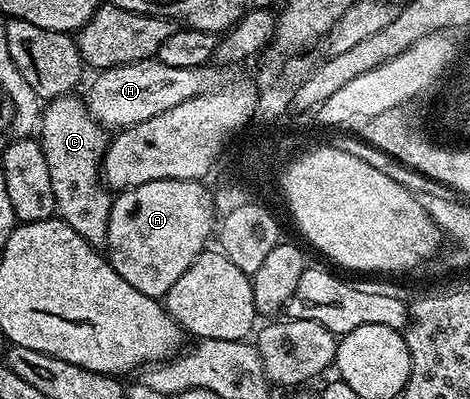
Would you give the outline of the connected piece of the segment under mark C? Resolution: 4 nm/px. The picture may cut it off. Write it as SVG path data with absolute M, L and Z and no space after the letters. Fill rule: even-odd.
M77 96L52 99L44 107L39 123L39 141L51 172L51 192L55 192L56 213L83 240L98 248L107 240L107 224L113 198L103 185L101 162L111 138L104 126L89 114L86 103Z

